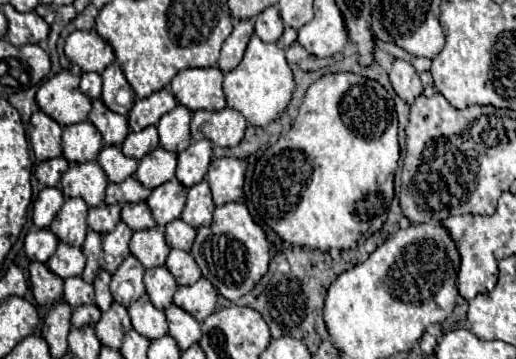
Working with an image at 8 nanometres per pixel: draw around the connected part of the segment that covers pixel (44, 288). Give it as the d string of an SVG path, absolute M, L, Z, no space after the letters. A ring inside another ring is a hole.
M42 262L30 264L30 284L32 284L34 298L40 306L50 308L62 300L64 280L60 276L56 276L52 270L48 270L46 264L42 264Z

